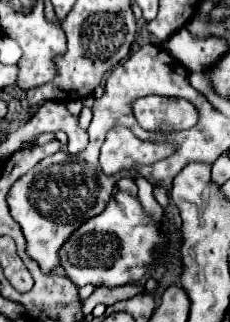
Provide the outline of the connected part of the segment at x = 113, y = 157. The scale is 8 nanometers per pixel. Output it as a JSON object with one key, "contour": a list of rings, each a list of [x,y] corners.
{"contour":[[[113,127],[101,147],[99,163],[105,175],[113,175],[123,167],[149,165],[166,158],[177,151],[175,143],[153,143],[141,141],[127,127]]]}

